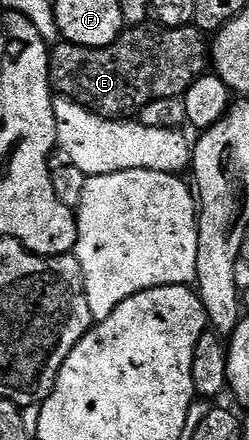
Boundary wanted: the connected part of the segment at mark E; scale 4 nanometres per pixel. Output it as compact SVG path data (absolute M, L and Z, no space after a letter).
M146 22L137 27L126 27L113 44L102 48L54 43L49 54L49 83L58 97L74 100L79 106L108 120L124 120L136 117L141 108L147 106L147 102L155 102L159 98L184 97L186 90L200 76L206 75L210 64L211 44L200 28L165 28L156 22Z

